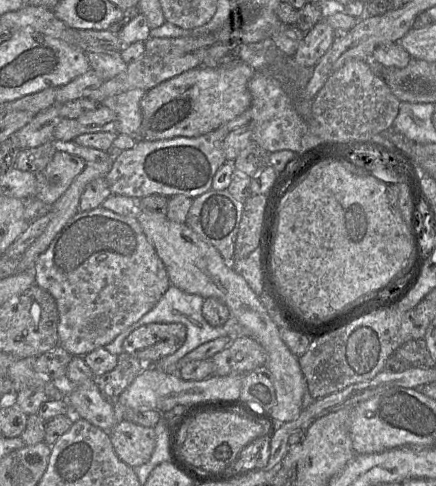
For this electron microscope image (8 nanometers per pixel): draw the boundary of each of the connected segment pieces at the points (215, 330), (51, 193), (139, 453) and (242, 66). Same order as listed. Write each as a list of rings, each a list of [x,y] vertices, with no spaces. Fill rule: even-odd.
[[[171,285],[169,289],[166,291],[166,293],[163,295],[163,297],[157,302],[157,304],[149,311],[147,312],[140,320],[138,320],[136,323],[128,327],[126,330],[124,330],[121,334],[119,334],[110,344],[106,345],[104,348],[111,354],[119,356],[121,353],[123,353],[123,342],[124,340],[136,329],[140,328],[141,326],[150,324],[150,323],[181,323],[186,327],[186,340],[181,348],[179,348],[175,353],[166,356],[162,359],[160,359],[158,362],[148,366],[148,367],[154,367],[164,372],[177,372],[178,373],[178,364],[179,361],[187,355],[189,352],[193,351],[200,345],[207,343],[209,341],[215,340],[219,337],[236,337],[240,335],[247,335],[251,337],[248,334],[245,334],[245,330],[242,328],[242,326],[238,323],[236,318],[230,314],[229,319],[227,322],[222,326],[213,327],[207,323],[207,321],[202,316],[202,306],[204,303],[204,298],[195,295],[195,294],[188,294],[181,289]]]
[[[56,151],[48,165],[36,173],[35,198],[52,206],[85,166],[86,162],[82,158]]]
[[[126,420],[119,421],[109,436],[119,459],[132,468],[147,463],[156,445],[154,428]]]
[[[225,62],[217,67],[196,67],[149,89],[140,101],[141,140],[197,137],[235,119],[251,105],[248,82],[254,73],[244,62]]]

